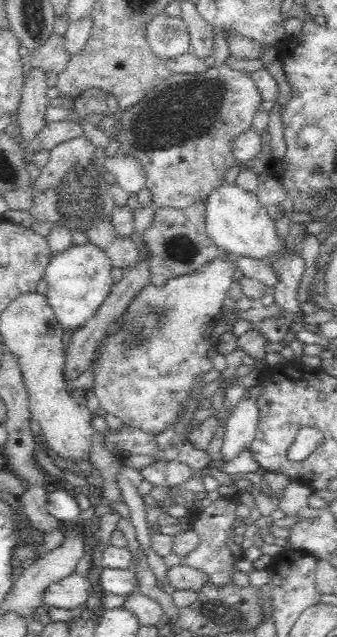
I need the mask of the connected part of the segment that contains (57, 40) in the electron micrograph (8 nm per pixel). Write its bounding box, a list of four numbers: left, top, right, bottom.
[23,32,72,76]

